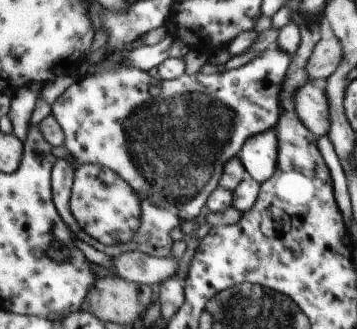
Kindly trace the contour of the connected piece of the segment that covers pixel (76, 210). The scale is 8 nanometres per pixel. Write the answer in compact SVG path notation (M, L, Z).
M79 164L73 175L69 205L77 225L99 244L126 244L140 224L138 195L111 169L97 164Z

